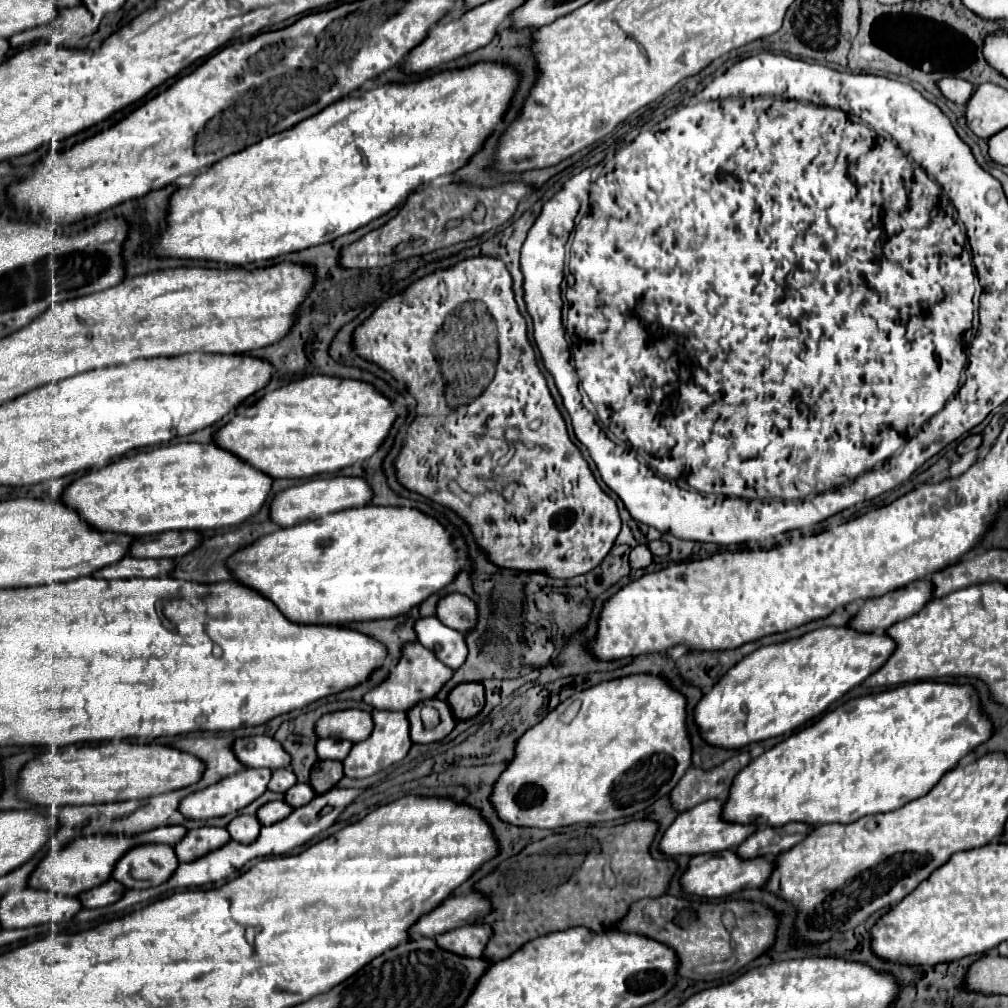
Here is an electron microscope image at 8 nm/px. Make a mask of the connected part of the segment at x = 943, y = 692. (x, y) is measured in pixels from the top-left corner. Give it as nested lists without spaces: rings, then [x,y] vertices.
[[[914,682],[878,694],[848,700],[836,710],[826,712],[798,734],[778,742],[774,748],[752,760],[732,780],[730,794],[722,806],[722,820],[732,824],[784,826],[790,822],[850,824],[862,816],[890,812],[906,802],[930,792],[936,782],[992,734],[992,724],[980,712],[972,686]]]

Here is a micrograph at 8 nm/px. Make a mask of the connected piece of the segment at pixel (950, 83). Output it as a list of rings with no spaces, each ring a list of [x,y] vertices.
[[[942,78],[938,82],[938,88],[958,108],[964,108],[966,102],[970,100],[972,92],[974,92],[974,86],[970,82],[966,82],[966,80],[962,80],[962,78]]]

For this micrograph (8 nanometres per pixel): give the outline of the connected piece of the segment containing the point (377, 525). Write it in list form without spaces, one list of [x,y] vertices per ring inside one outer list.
[[[360,506],[360,508],[350,508],[350,510],[342,510],[342,512],[334,512],[328,514],[324,518],[312,520],[312,522],[304,522],[304,524],[296,524],[290,528],[282,528],[276,530],[268,536],[260,536],[258,540],[254,540],[252,544],[236,550],[234,554],[228,556],[226,560],[226,568],[232,572],[234,580],[238,580],[242,586],[252,588],[254,592],[262,594],[264,598],[268,598],[270,602],[274,602],[274,606],[290,620],[296,624],[348,624],[348,622],[364,622],[364,620],[380,620],[380,618],[394,618],[400,614],[406,614],[410,608],[418,606],[420,602],[424,602],[430,594],[442,590],[446,584],[450,584],[452,576],[452,568],[458,566],[456,560],[456,552],[452,546],[452,538],[448,536],[448,532],[444,530],[444,526],[440,522],[436,522],[434,518],[414,510],[414,508],[384,508],[384,506]]]

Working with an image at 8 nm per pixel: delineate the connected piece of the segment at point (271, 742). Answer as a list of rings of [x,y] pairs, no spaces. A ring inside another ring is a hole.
[[[252,736],[252,742],[254,742],[252,750],[242,748],[242,742],[232,744],[234,756],[246,768],[278,770],[278,768],[290,766],[290,756],[282,748],[282,744],[278,744],[274,738],[270,738],[270,736]]]

